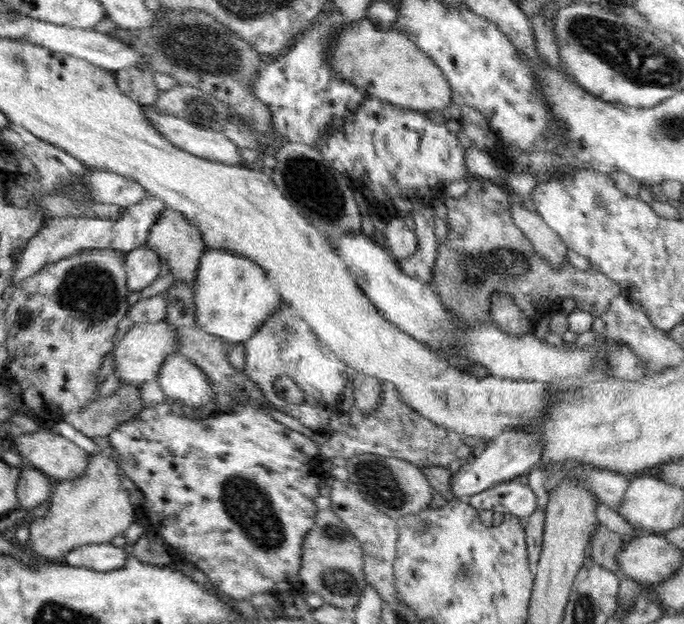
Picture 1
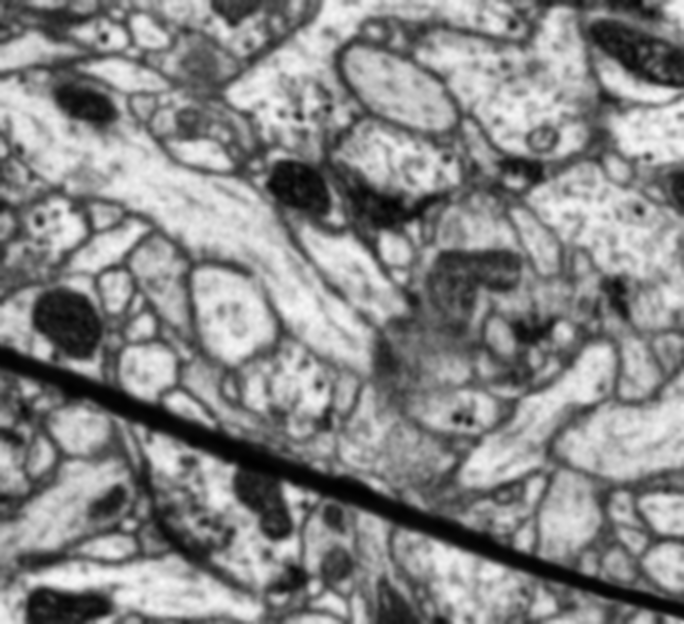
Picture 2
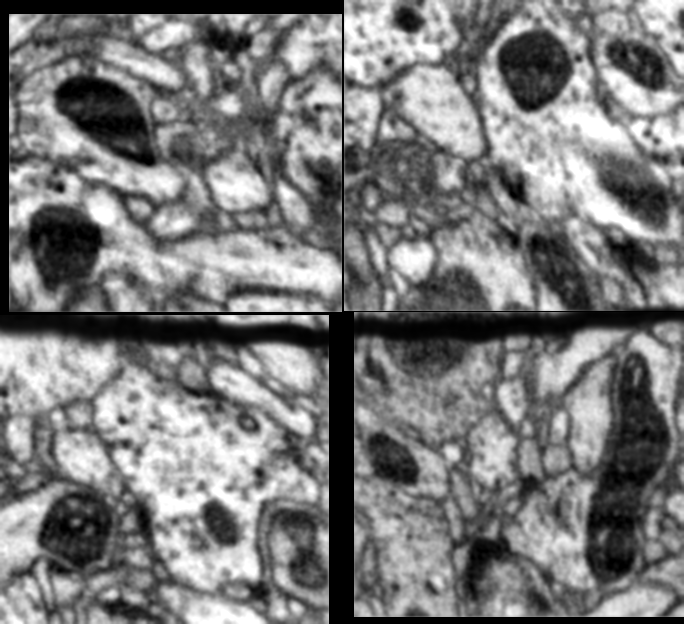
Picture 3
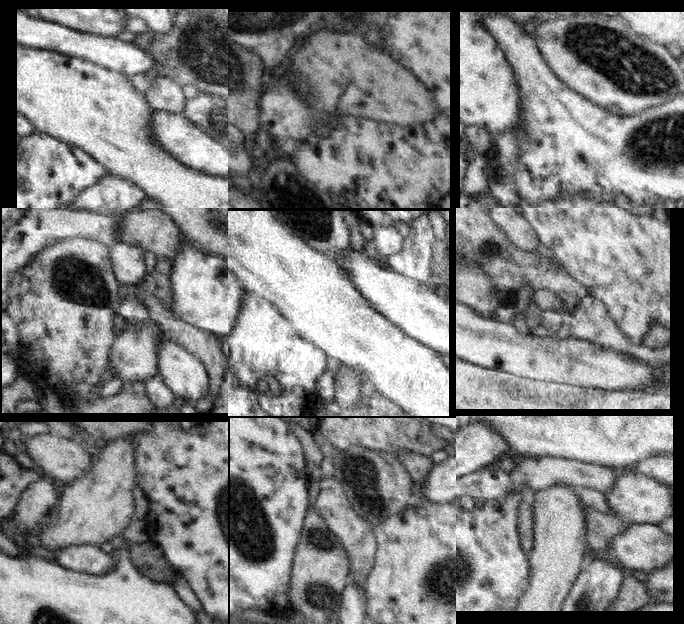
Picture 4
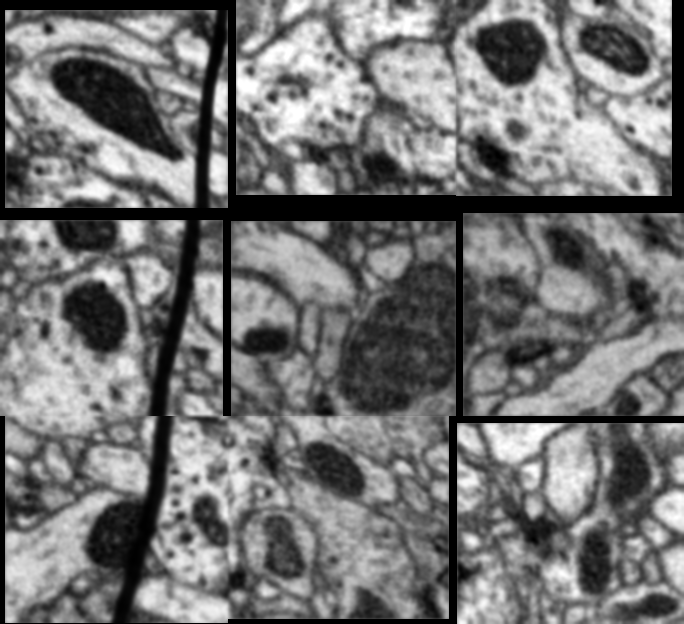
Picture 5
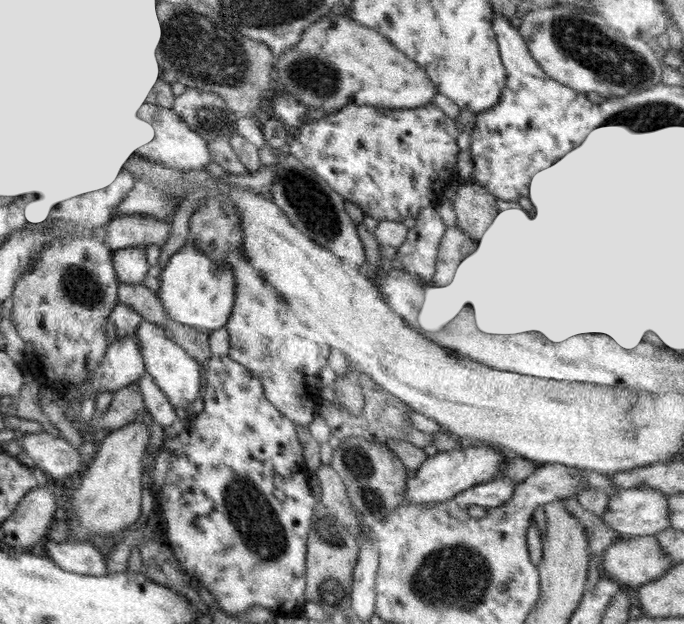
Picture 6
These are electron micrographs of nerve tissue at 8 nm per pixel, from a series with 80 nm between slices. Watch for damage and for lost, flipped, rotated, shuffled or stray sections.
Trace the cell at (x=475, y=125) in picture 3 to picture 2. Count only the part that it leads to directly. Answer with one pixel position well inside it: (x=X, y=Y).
(x=393, y=88)

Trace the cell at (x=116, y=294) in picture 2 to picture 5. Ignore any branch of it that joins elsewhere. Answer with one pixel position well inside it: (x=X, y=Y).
(x=150, y=274)

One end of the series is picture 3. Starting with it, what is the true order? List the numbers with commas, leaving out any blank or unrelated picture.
3, 5, 2, 1, 4, 6

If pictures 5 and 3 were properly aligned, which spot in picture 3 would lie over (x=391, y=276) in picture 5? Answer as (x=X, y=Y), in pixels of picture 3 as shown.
(x=418, y=276)

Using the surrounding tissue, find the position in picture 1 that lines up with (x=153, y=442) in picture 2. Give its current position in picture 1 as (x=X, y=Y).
(x=137, y=470)

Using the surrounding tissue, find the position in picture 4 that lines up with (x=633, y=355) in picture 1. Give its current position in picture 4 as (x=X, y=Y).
(x=603, y=359)

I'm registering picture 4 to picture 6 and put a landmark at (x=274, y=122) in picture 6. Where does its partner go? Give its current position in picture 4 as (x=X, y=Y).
(x=268, y=131)

